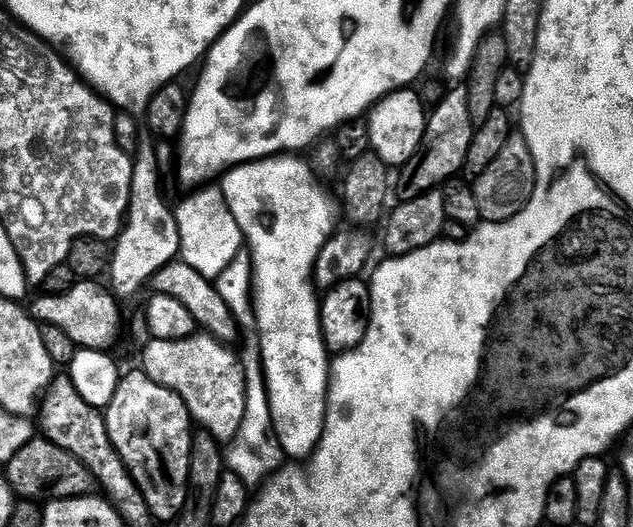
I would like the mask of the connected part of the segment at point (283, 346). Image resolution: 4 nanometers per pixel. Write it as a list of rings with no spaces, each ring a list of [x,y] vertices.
[[[276,155],[236,165],[222,174],[221,188],[243,229],[246,244],[255,248],[253,297],[257,302],[257,329],[263,332],[263,369],[272,385],[269,413],[272,418],[282,417],[277,436],[285,453],[290,458],[305,459],[316,454],[326,436],[333,357],[323,337],[321,297],[313,278],[317,259],[327,240],[335,236],[337,226],[335,205],[328,190],[316,177],[314,168],[299,157],[302,156]]]

